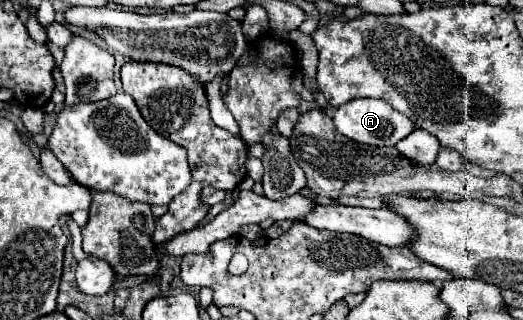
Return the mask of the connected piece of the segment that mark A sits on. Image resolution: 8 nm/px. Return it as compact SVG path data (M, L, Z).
M356 98L342 104L334 112L334 126L340 134L348 136L350 140L360 144L370 144L370 146L396 146L402 138L406 138L414 130L410 118L402 116L388 102L374 100L374 98Z

